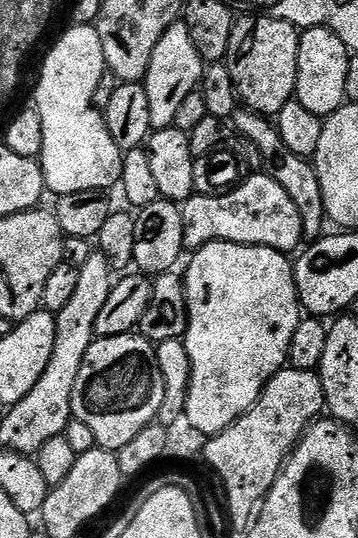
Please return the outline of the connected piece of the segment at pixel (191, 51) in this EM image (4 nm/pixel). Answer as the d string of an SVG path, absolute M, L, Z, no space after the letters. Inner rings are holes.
M183 20L175 21L154 47L148 76L143 82L144 90L148 92L153 130L175 126L178 107L182 107L182 99L186 99L190 94L197 92L205 68L206 62L200 56L198 47L192 38L192 32L188 30Z

